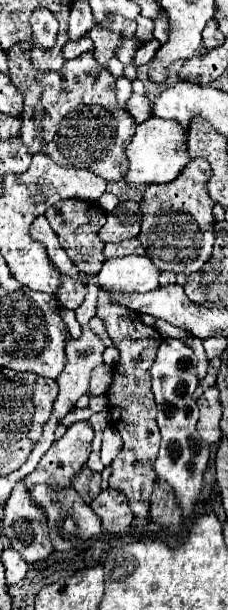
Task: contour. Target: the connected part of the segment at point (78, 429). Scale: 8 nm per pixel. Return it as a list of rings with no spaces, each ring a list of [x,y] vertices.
[[[88,421],[74,423],[72,427],[68,427],[64,437],[52,443],[36,469],[24,479],[24,483],[28,487],[34,487],[36,483],[48,483],[58,487],[70,485],[76,473],[88,461],[92,439],[94,431]]]

